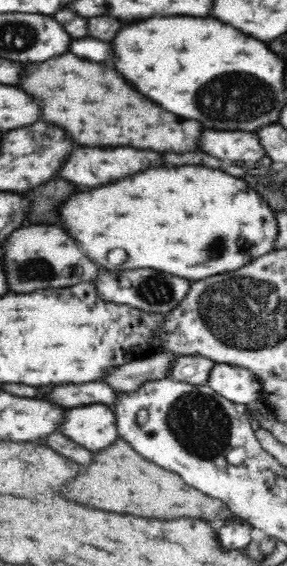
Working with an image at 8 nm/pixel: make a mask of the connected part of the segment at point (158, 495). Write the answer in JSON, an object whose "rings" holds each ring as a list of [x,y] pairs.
{"rings":[[[117,439],[103,453],[97,451],[95,463],[89,465],[87,471],[79,475],[79,479],[67,485],[67,497],[83,505],[115,513],[131,513],[137,517],[155,517],[155,519],[201,517],[213,525],[215,523],[219,525],[229,517],[233,517],[233,511],[223,501],[217,501],[209,495],[199,493],[197,489],[191,489],[191,485],[183,483],[183,479],[175,471],[151,465],[151,461],[139,457],[139,453],[135,453],[135,449],[125,439]]]}

